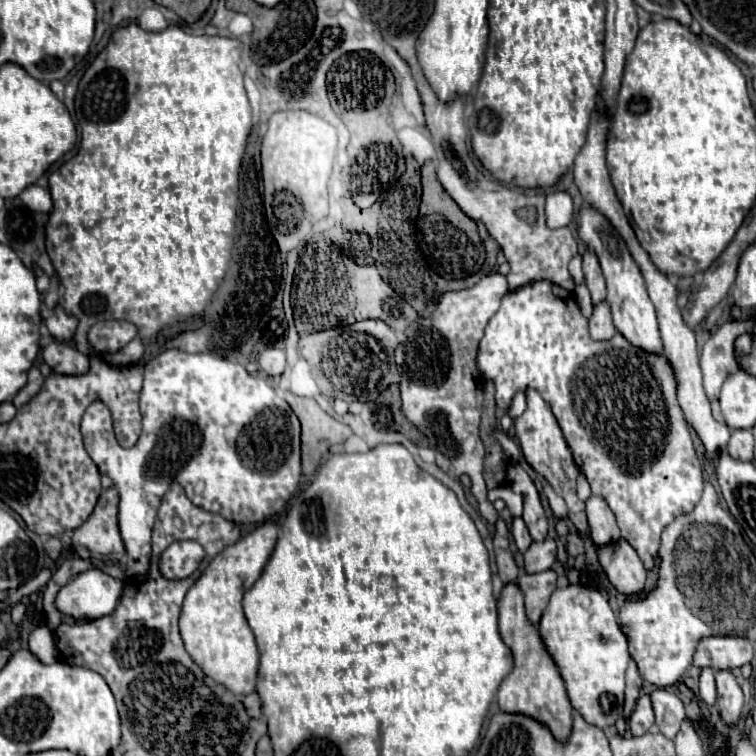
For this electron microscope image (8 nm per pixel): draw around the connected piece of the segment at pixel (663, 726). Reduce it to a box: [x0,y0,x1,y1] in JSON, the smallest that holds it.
[651,690,685,740]

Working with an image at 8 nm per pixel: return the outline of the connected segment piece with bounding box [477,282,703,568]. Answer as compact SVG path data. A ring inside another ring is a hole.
M535 282L535 286L523 286L523 290L515 290L515 294L507 294L501 302L501 308L499 312L489 320L489 324L485 326L485 336L479 344L479 354L477 354L477 366L481 370L481 374L485 378L491 378L495 382L495 400L497 400L497 406L501 410L505 410L509 404L511 404L511 398L513 394L521 388L535 388L543 400L551 406L563 434L565 434L565 440L573 452L573 458L577 462L577 466L583 470L583 474L587 476L589 484L591 484L591 492L593 494L599 494L601 498L607 500L607 504L611 506L615 518L617 518L617 524L621 528L621 536L637 550L641 562L645 564L645 568L653 568L653 562L655 562L655 556L657 556L657 550L659 550L659 542L661 542L661 532L663 528L673 522L679 514L687 514L695 508L695 504L699 502L701 498L701 490L703 490L703 476L701 476L701 462L697 458L697 452L693 448L693 440L691 440L691 426L679 406L679 400L677 400L677 376L675 376L675 370L671 366L671 362L663 356L663 354L649 354L633 344L629 344L625 340L625 336L621 334L615 334L613 340L609 342L595 342L591 340L589 336L589 330L587 330L587 320L579 314L579 306L575 302L575 294L569 292L569 290L563 290L561 286L551 286L549 282Z

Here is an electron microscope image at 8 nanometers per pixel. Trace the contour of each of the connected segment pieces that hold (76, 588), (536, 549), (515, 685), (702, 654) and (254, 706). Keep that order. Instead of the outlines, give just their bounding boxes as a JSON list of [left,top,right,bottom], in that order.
[[55,568,123,620],[523,538,557,574],[497,584,573,742],[693,636,753,668],[243,692,261,718]]

